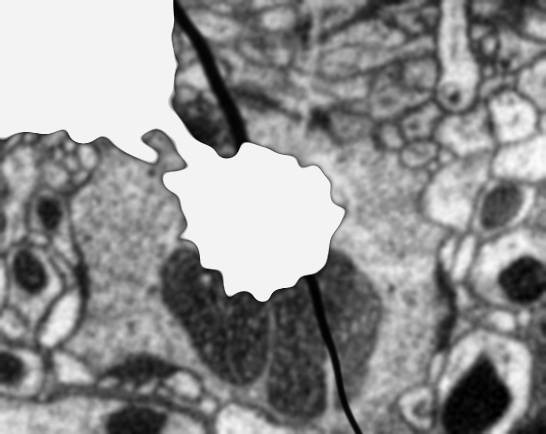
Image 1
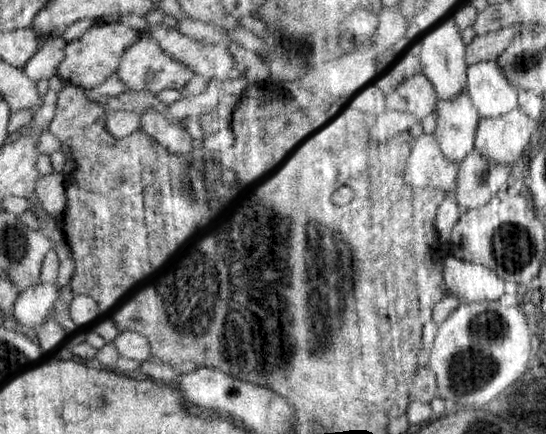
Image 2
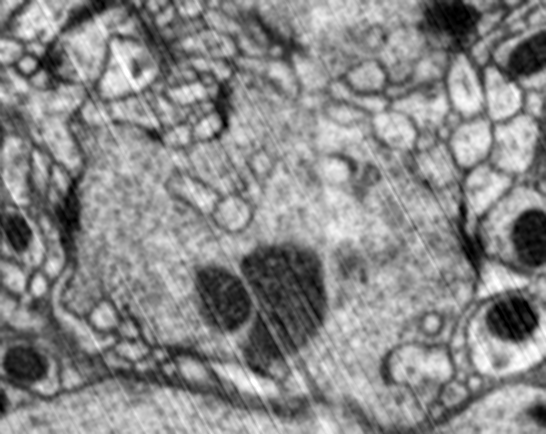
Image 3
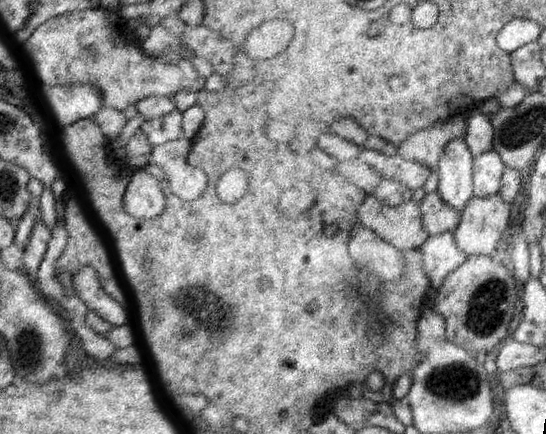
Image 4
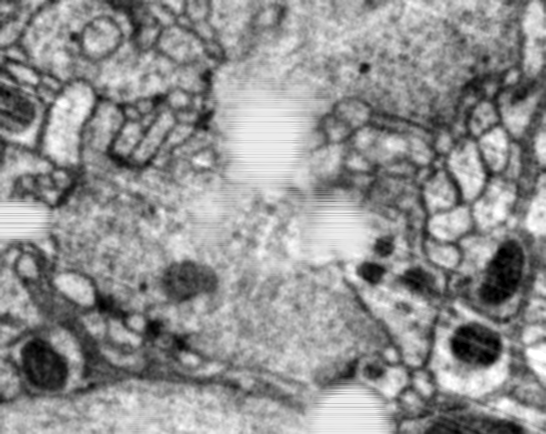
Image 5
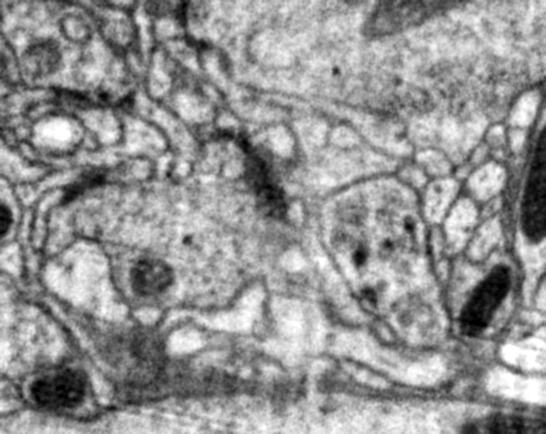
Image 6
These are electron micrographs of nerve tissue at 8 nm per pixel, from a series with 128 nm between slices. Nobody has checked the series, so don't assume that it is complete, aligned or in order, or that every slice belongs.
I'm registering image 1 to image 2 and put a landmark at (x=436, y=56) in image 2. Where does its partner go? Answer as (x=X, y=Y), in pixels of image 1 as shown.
(x=451, y=96)

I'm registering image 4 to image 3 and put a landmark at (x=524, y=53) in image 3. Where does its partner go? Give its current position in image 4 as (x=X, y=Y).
(x=516, y=117)

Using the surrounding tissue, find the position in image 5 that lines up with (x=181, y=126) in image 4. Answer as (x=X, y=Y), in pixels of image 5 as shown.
(x=198, y=106)

